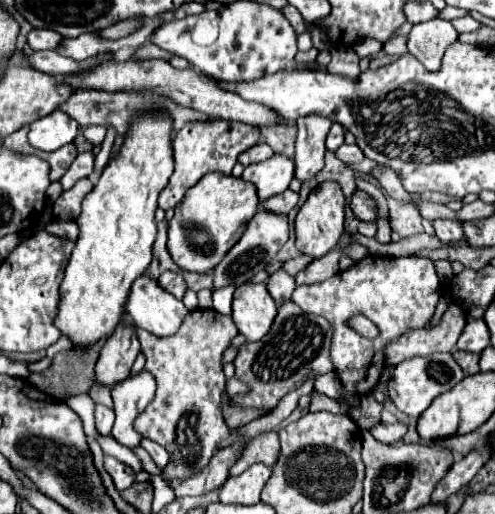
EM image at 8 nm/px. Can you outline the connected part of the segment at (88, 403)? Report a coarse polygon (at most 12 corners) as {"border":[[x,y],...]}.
{"border":[[87,394],[67,398],[67,404],[83,420],[87,436],[99,438],[95,432],[95,404]]}

